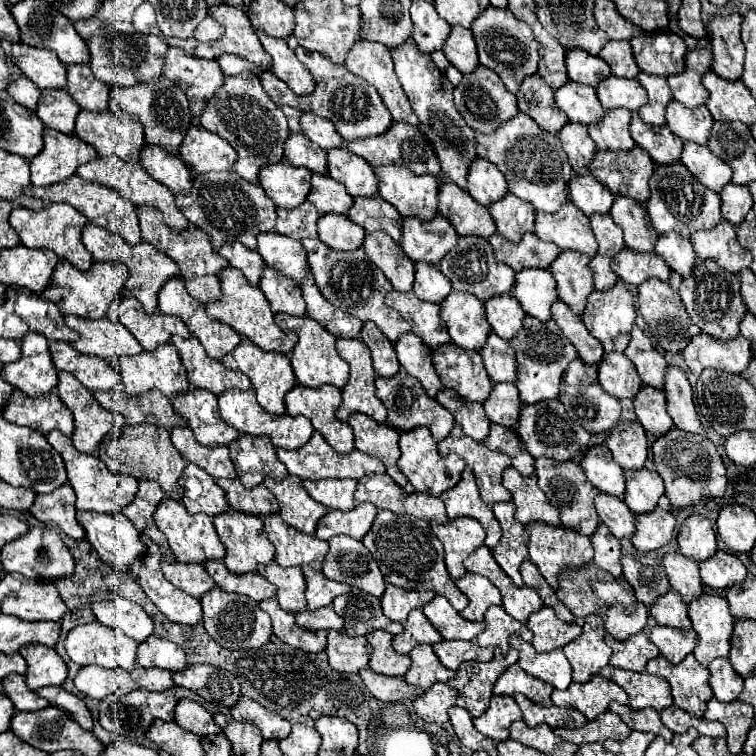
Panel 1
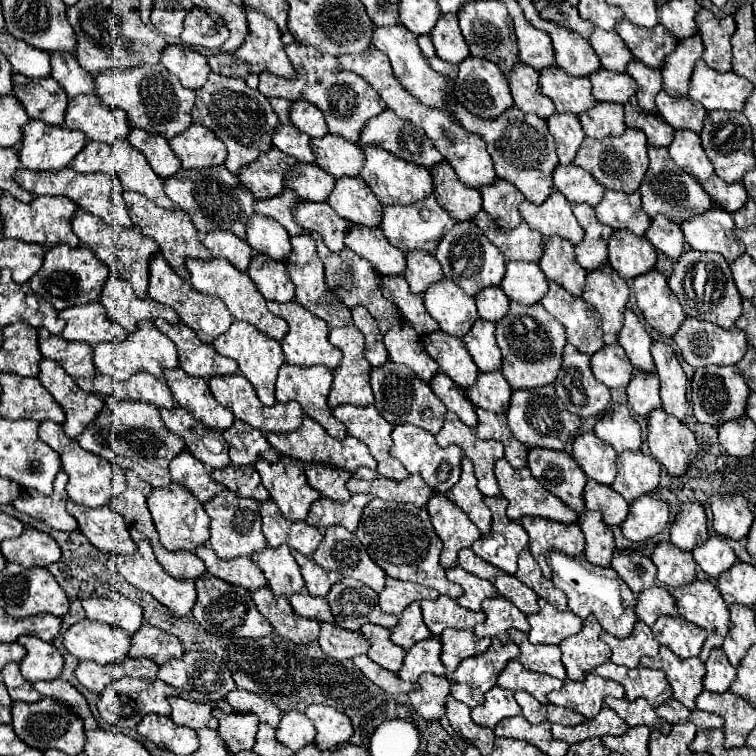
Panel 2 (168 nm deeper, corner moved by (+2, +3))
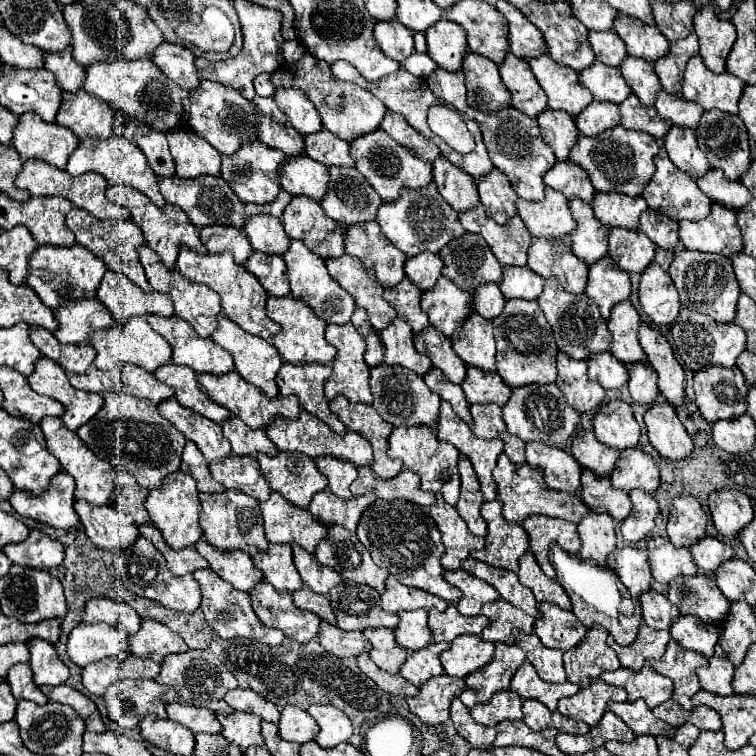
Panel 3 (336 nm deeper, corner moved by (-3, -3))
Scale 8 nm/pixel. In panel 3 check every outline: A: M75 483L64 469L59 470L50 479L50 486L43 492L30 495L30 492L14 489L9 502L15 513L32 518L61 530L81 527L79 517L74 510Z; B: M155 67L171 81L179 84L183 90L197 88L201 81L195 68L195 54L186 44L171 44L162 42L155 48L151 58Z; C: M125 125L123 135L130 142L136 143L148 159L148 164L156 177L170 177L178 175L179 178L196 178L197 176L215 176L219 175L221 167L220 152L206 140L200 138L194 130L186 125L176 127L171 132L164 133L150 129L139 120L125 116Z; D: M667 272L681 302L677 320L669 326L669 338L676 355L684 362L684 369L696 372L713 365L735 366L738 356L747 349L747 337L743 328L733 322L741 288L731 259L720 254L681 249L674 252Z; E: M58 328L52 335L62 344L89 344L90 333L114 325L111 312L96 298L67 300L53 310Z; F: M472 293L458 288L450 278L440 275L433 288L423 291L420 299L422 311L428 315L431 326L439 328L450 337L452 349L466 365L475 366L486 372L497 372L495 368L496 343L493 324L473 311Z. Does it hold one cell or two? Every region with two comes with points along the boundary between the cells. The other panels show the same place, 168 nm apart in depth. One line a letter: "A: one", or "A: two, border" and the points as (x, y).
A: one
B: one
C: two, border (167, 133), (166, 138), (169, 152), (174, 162), (175, 174)
D: two, border (681, 307), (694, 308), (722, 322), (732, 321)
E: one
F: two, border (473, 311), (461, 324), (451, 336)

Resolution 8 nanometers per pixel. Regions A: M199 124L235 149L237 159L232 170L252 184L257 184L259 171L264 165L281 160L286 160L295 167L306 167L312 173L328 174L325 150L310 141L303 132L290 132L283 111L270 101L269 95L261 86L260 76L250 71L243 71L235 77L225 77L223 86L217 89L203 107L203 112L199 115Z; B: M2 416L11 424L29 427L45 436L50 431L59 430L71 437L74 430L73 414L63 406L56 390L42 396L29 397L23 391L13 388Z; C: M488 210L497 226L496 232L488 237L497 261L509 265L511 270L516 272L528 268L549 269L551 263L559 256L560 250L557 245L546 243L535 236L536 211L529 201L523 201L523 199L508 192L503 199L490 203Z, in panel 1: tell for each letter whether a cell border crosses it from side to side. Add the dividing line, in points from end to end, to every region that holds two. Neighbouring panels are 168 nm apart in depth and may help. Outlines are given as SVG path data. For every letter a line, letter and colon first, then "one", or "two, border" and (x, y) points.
A: two, border (290, 132), (282, 143), (284, 159)
B: one
C: two, border (496, 232), (498, 231), (512, 241), (519, 240), (525, 232), (533, 232)

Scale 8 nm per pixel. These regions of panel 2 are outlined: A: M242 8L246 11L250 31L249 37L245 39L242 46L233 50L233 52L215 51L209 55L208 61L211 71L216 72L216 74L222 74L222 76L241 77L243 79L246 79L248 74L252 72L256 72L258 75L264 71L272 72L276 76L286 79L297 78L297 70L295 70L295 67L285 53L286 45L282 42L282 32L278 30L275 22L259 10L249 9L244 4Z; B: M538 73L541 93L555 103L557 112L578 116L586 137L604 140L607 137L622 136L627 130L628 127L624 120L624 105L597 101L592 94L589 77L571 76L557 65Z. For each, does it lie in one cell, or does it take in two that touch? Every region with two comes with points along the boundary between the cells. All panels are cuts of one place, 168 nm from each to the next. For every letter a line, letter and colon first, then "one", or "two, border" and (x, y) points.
A: one
B: two, border (597, 101), (595, 105), (586, 109), (578, 117)

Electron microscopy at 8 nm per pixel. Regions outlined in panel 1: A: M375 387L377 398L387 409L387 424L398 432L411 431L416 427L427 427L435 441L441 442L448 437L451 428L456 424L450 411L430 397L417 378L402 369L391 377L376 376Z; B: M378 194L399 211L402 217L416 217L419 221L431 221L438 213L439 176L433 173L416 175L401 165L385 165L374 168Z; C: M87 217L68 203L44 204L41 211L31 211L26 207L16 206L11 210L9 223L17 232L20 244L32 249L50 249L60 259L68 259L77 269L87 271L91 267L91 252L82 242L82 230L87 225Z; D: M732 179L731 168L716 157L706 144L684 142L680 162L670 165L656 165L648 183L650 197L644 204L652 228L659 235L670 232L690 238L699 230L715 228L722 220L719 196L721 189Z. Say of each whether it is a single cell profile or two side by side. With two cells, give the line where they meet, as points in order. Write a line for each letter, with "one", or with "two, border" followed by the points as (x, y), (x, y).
A: one
B: one
C: one
D: two, border (680, 161), (703, 184), (718, 192)

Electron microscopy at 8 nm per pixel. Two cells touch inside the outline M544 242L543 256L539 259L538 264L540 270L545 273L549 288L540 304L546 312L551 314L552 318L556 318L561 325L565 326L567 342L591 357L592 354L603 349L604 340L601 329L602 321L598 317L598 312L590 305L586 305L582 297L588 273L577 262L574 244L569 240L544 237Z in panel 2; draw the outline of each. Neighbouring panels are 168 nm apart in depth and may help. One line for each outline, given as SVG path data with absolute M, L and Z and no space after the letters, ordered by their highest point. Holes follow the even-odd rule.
M544 237L544 242L538 264L547 281L556 282L574 297L582 297L588 273L577 262L574 244L558 237Z
M548 281L547 294L540 304L565 326L567 342L590 357L603 349L602 321L598 312L586 305L583 297L574 297L556 282Z

